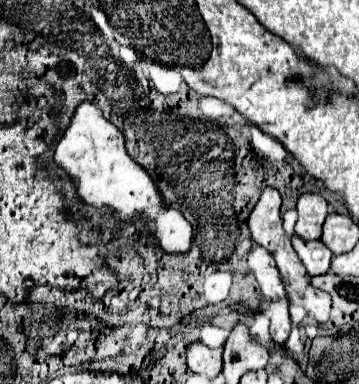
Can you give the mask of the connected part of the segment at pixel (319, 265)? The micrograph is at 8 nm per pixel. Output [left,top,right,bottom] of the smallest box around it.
[292,236,334,276]

